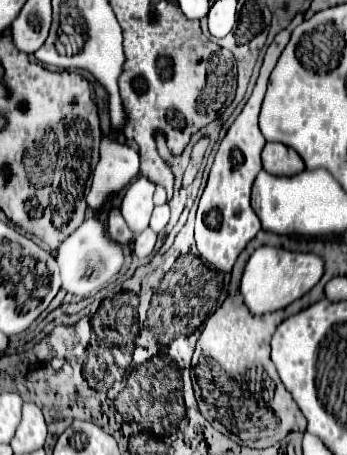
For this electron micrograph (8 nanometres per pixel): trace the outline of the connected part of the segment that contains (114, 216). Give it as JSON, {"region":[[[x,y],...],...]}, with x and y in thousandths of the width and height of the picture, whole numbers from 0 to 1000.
{"region":[[[320,457],[308,497],[314,497],[314,519],[320,519],[326,527],[354,532],[360,538],[386,532],[386,516],[380,510],[372,510],[372,501],[366,501],[366,492],[360,492],[360,484],[354,484],[343,457]]]}

